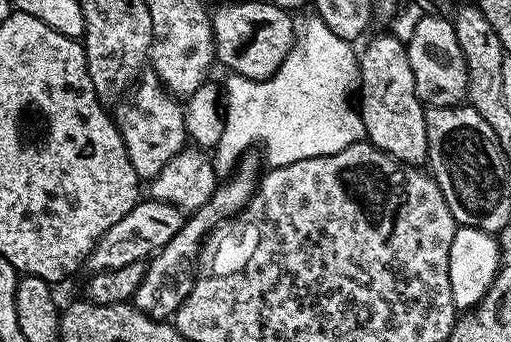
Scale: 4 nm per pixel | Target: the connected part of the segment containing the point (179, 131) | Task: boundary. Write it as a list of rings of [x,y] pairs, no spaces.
[[[152,73],[142,74],[138,78],[135,86],[128,92],[127,99],[130,99],[130,103],[121,101],[115,107],[117,130],[121,132],[127,157],[138,180],[152,181],[165,168],[165,164],[186,150],[185,113],[182,104],[163,86],[159,77]]]

